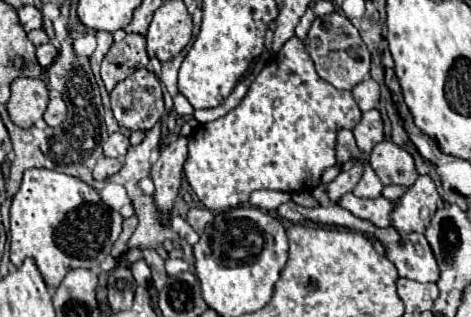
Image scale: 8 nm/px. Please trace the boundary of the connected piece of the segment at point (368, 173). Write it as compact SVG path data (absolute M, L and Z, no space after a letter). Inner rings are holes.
M366 163L364 175L358 181L358 185L354 189L354 195L356 197L364 197L364 199L376 199L376 197L382 197L382 189L384 189L384 185L380 183L380 179L372 171L372 167Z

